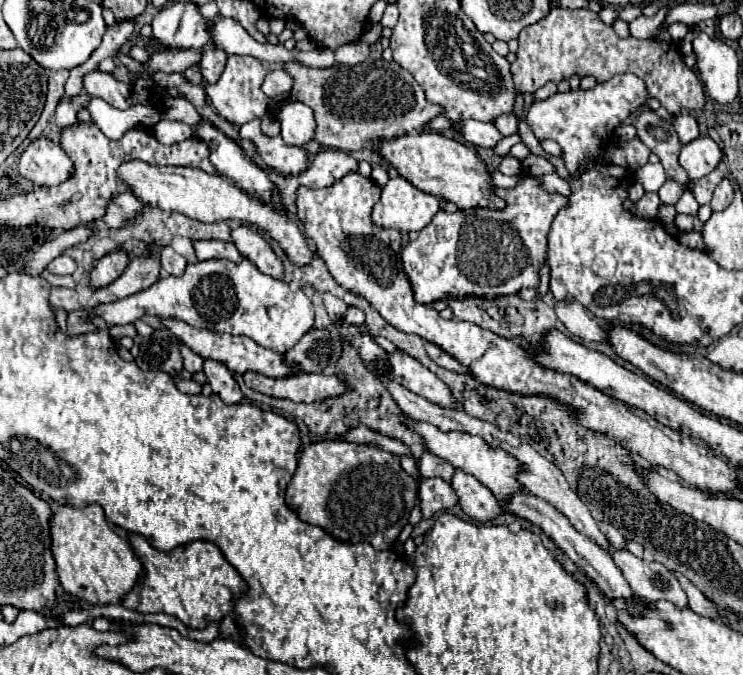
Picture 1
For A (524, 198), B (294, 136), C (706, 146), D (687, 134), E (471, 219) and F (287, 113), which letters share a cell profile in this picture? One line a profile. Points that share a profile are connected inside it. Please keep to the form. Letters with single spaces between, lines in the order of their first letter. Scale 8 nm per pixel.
A E
B F
C
D

